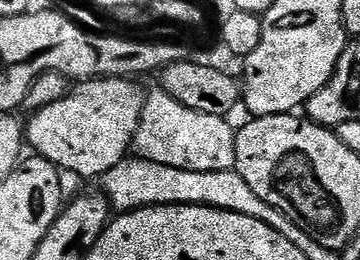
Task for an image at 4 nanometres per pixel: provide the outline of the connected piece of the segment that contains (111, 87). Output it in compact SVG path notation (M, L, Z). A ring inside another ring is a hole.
M99 78L79 83L77 87L66 93L60 102L52 102L52 106L44 106L39 112L29 117L24 128L24 136L34 147L37 155L52 162L63 173L75 172L78 176L105 176L112 166L116 166L124 158L122 152L122 84L118 78Z

